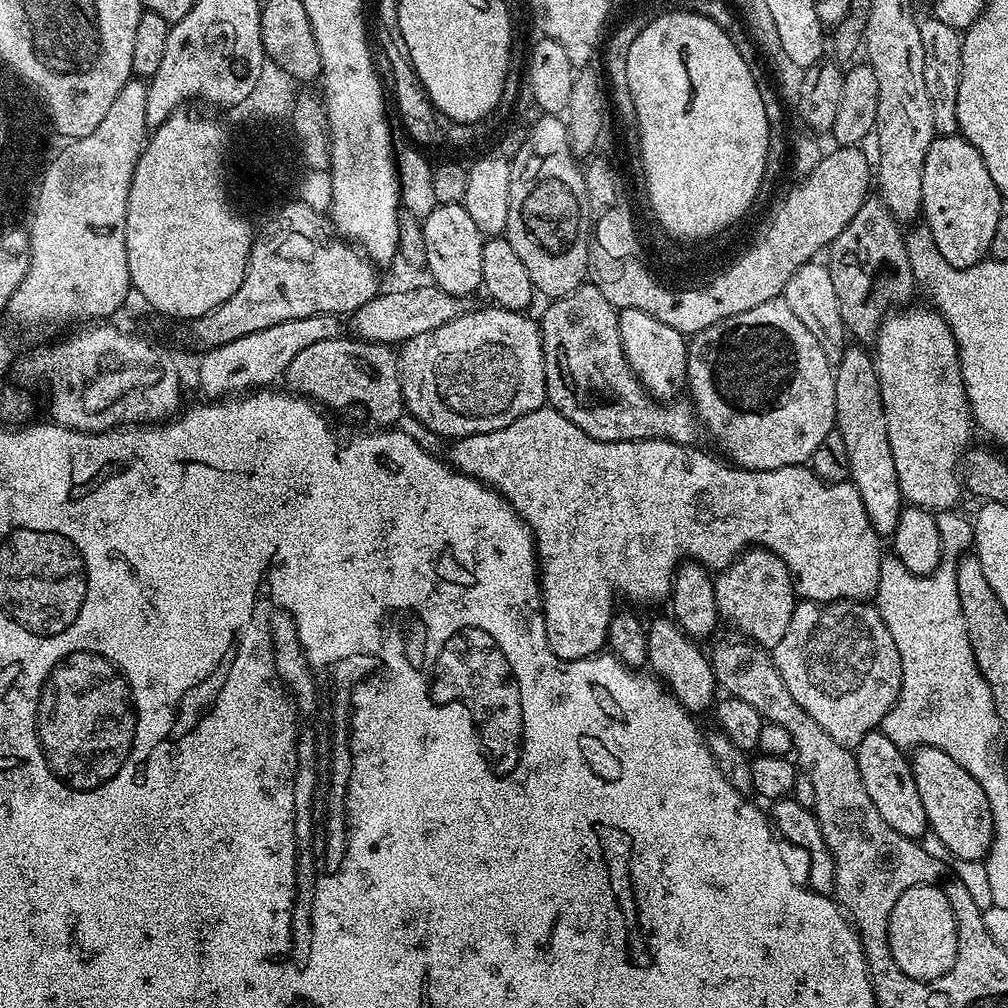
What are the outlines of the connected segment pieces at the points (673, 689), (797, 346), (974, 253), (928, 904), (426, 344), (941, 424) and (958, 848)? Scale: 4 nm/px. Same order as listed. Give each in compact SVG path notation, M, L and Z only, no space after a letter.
M667 615L657 620L648 620L646 631L648 634L648 662L647 667L662 681L663 687L671 692L673 698L684 707L689 714L704 712L713 707L718 696L716 675L712 669L712 661L706 655L699 643L686 635L676 625L676 621Z
M777 298L770 302L762 302L760 306L754 306L754 310L746 310L742 314L734 314L714 326L706 326L706 330L694 333L688 340L688 382L686 385L690 403L696 409L696 419L706 431L712 435L712 440L725 452L723 455L735 467L748 468L752 472L765 472L766 470L778 470L782 466L804 466L809 463L814 454L814 449L826 438L826 434L833 432L836 426L836 407L834 406L834 366L822 354L822 346L818 346L818 338L806 327L786 306L783 298Z
M957 134L937 136L932 141L930 150L926 150L926 162L922 166L922 220L930 226L930 234L934 238L934 246L938 246L938 254L942 254L942 258L946 258L950 266L969 268L988 256L990 241L994 238L994 230L1002 215L1000 203L1002 197L994 186L994 178L990 178L990 170L986 170L982 154L974 150L969 140Z
M941 885L908 887L887 919L887 940L895 965L915 981L934 981L948 973L957 958L957 922Z
M487 307L477 312L465 310L458 318L399 345L400 385L407 415L440 436L459 438L502 430L510 426L510 422L545 407L544 355L539 323L524 312Z
M912 307L893 311L874 341L874 359L882 390L882 406L886 410L890 454L894 454L894 470L898 470L900 495L909 505L925 510L952 510L959 505L956 503L962 493L958 465L960 457L973 443L974 421L968 408L960 355L950 326L931 307Z
M929 744L919 745L911 753L910 763L914 774L914 786L918 786L918 798L926 810L931 835L940 839L941 845L953 852L957 859L983 861L992 842L990 802L966 769L954 762L946 750L938 750Z

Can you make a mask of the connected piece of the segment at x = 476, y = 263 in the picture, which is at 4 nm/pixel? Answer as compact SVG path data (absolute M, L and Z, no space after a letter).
M463 203L441 204L429 216L423 217L426 238L426 267L432 275L432 283L446 294L468 298L471 292L482 288L482 250L485 237L474 226Z

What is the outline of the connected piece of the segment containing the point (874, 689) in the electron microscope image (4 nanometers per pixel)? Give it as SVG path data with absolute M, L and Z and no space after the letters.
M801 599L793 610L786 634L771 649L770 655L782 674L782 682L786 682L786 690L794 694L794 702L798 702L802 710L806 710L806 714L843 748L855 750L864 735L883 720L900 693L902 666L898 646L894 646L894 638L890 638L890 630L886 630L879 610L862 600L831 600L829 604L818 604Z

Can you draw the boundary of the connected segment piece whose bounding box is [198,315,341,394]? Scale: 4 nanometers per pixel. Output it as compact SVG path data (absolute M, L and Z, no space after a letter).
M339 315L290 318L286 322L278 322L278 326L266 326L266 330L254 330L254 334L246 334L242 338L234 338L234 342L207 349L200 360L199 391L233 388L237 394L244 394L252 389L275 385L272 383L283 377L286 366L301 350L306 350L306 346L337 339L341 335L340 320Z

